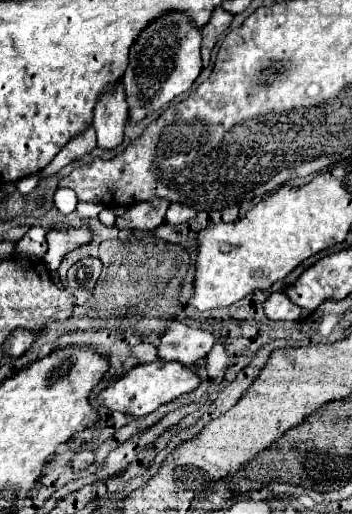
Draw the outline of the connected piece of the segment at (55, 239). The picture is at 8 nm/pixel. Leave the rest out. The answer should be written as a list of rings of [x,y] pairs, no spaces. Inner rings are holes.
[[[81,226],[81,228],[71,228],[69,232],[51,230],[46,238],[48,250],[43,260],[49,266],[49,270],[57,270],[67,252],[79,246],[87,246],[93,240],[93,232],[87,226]]]

